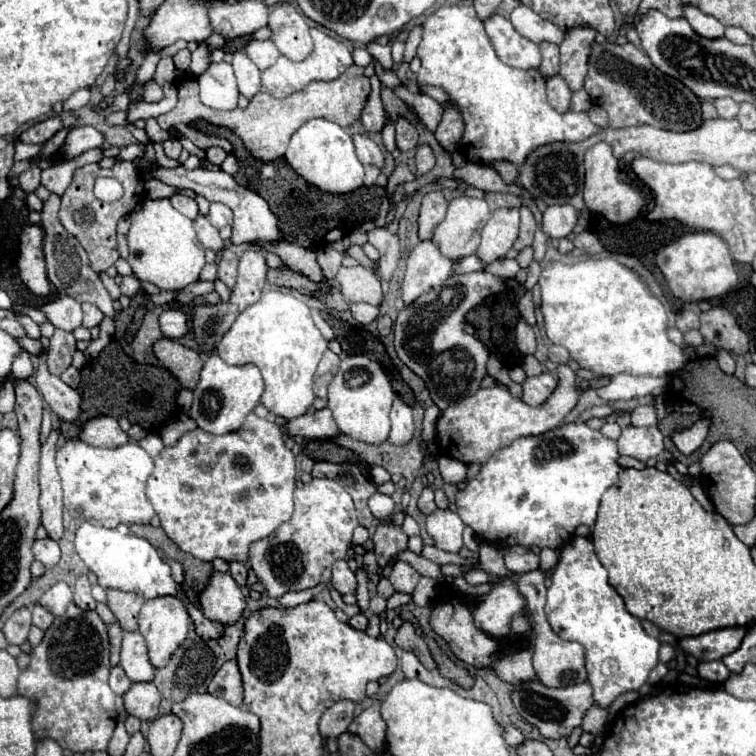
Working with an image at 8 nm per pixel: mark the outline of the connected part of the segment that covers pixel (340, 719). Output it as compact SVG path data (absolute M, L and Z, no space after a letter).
M352 700L334 702L320 718L320 734L324 738L336 738L340 732L346 732L354 718L356 704Z

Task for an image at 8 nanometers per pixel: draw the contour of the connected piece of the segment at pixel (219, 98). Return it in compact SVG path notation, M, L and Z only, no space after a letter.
M214 62L198 78L200 98L214 110L232 110L238 106L238 86L234 70L228 62Z

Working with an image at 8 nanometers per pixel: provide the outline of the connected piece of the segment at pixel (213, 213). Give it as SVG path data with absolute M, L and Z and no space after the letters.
M212 202L210 204L210 212L208 212L208 220L216 226L216 228L224 228L232 224L232 210L224 204Z

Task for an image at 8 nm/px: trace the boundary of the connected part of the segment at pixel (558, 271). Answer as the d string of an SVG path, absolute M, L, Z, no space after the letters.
M588 258L576 264L550 262L540 274L540 310L546 326L548 347L564 346L572 360L596 376L614 376L620 372L668 376L686 364L682 348L668 338L668 316L664 304L652 294L646 280L632 268L612 258Z

